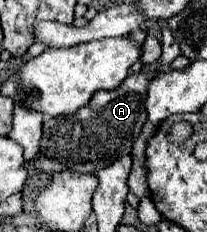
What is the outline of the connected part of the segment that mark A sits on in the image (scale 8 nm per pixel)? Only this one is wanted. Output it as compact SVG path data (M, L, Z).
M140 71L128 75L120 87L112 91L98 91L86 107L82 107L76 115L68 117L50 117L44 121L44 137L42 137L42 155L34 163L26 163L30 173L56 173L62 169L72 169L78 173L96 173L108 163L116 161L122 155L130 155L136 137L140 135L142 125L146 123L146 91L150 81L160 75L158 71Z

